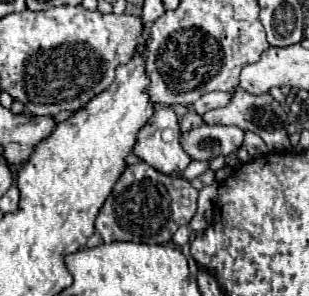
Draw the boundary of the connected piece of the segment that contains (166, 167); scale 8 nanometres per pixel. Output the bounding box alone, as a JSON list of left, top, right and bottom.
[132,107,190,179]

